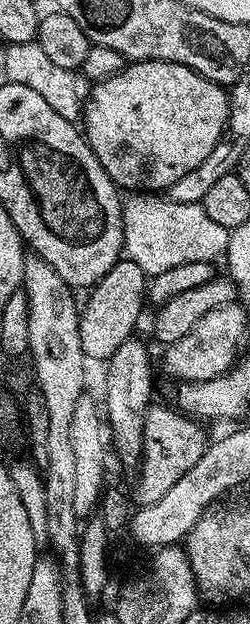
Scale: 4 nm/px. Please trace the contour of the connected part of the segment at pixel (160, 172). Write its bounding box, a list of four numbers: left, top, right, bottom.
[81,59,228,193]

